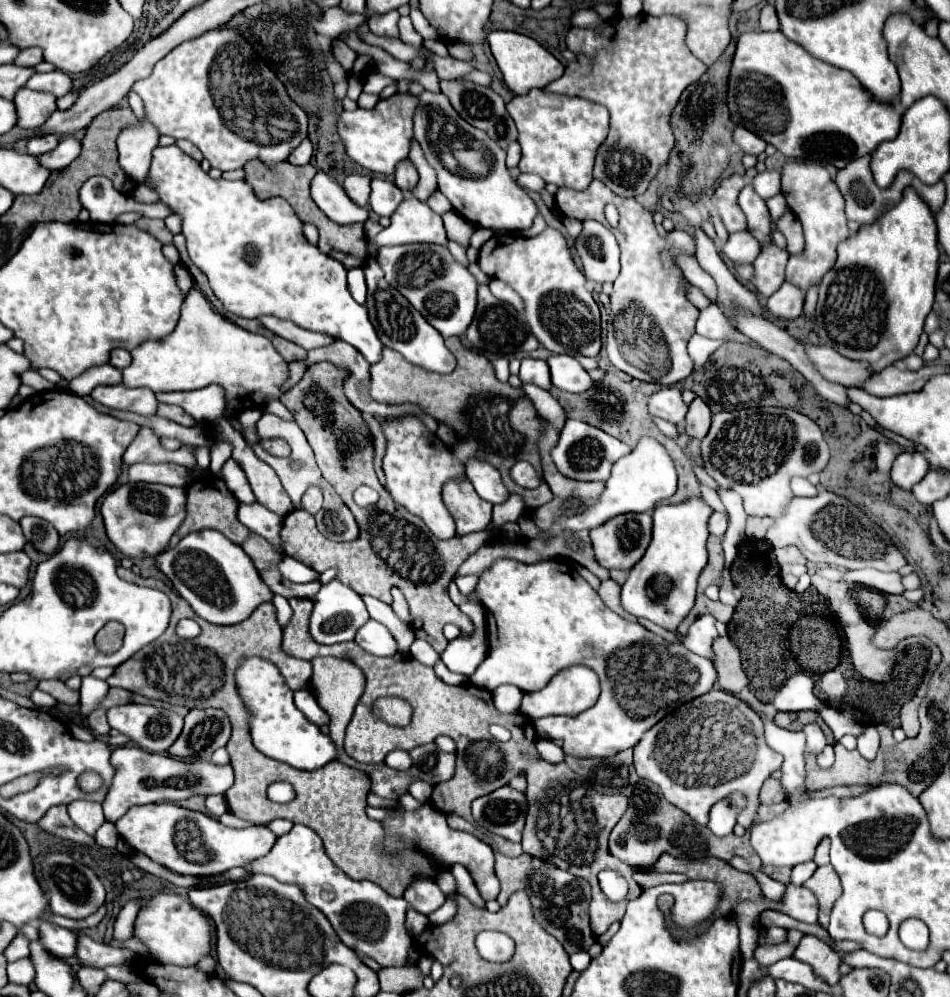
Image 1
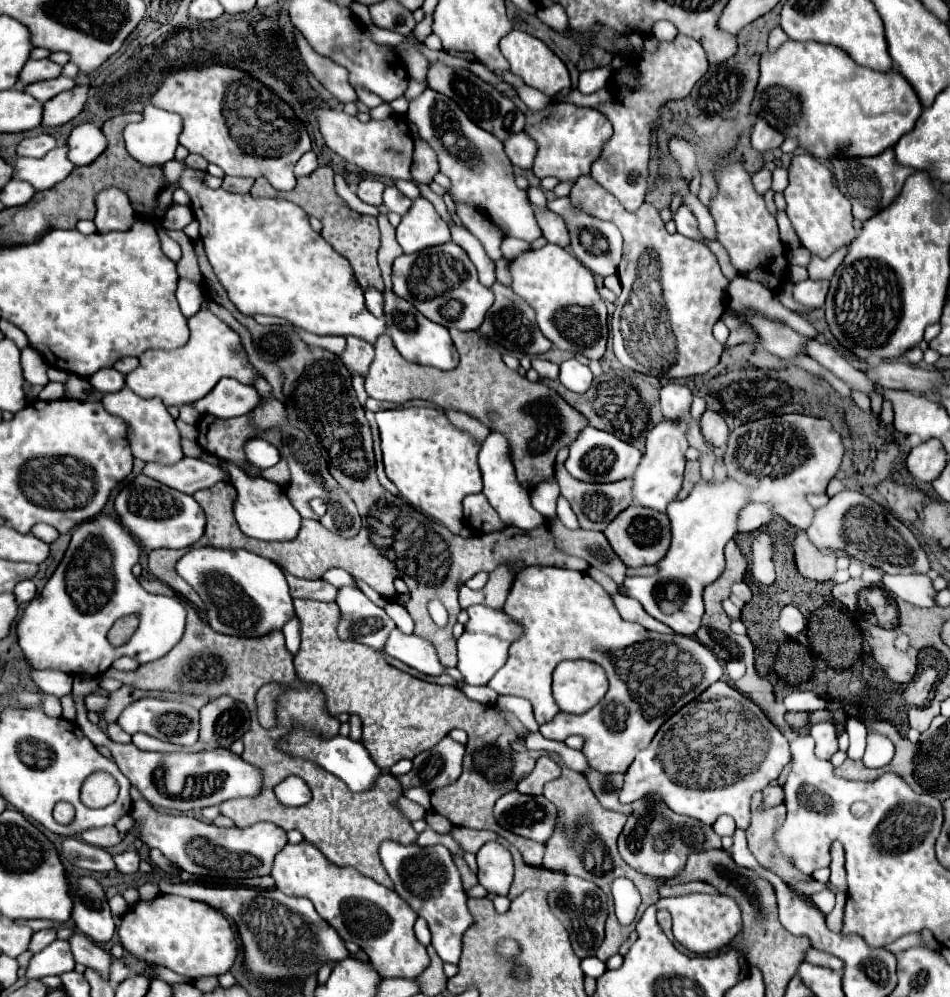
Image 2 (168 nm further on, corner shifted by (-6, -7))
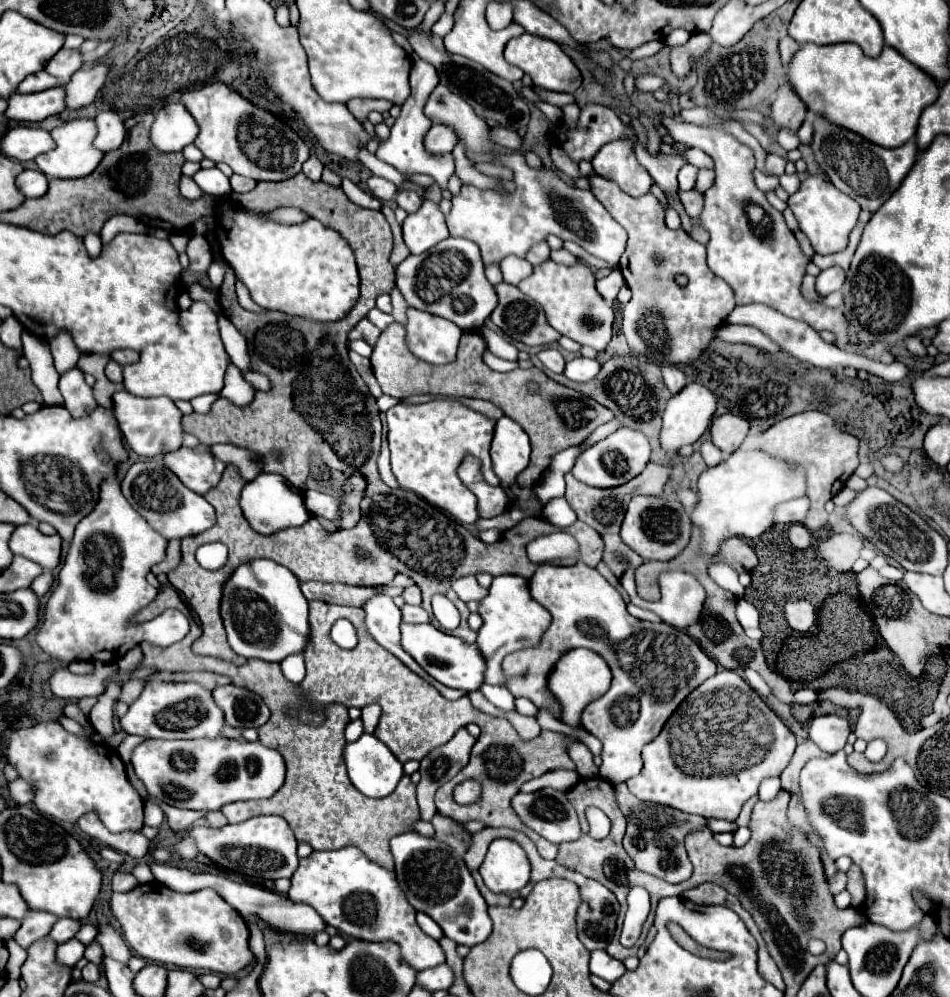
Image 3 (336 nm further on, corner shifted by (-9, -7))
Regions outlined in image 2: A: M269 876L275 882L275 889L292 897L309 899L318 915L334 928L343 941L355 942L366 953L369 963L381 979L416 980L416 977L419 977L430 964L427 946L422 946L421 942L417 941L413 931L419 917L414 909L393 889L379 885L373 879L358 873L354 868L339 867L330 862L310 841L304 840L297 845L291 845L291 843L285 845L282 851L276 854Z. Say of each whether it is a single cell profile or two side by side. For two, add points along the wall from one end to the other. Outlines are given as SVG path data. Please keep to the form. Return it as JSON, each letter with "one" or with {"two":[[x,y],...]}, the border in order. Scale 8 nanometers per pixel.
{"A":"one"}

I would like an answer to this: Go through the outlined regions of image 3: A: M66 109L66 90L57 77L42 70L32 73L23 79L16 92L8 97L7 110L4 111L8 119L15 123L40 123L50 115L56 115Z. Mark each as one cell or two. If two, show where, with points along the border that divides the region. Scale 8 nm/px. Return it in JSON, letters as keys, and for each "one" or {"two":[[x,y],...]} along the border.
{"A":{"two":[[60,85],[36,92],[15,92]]}}

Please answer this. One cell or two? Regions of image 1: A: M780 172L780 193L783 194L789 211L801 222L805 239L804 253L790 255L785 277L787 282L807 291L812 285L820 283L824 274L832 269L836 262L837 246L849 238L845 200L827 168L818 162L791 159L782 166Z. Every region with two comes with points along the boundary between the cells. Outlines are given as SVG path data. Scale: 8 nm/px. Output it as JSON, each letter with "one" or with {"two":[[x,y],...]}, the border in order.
{"A":"one"}

